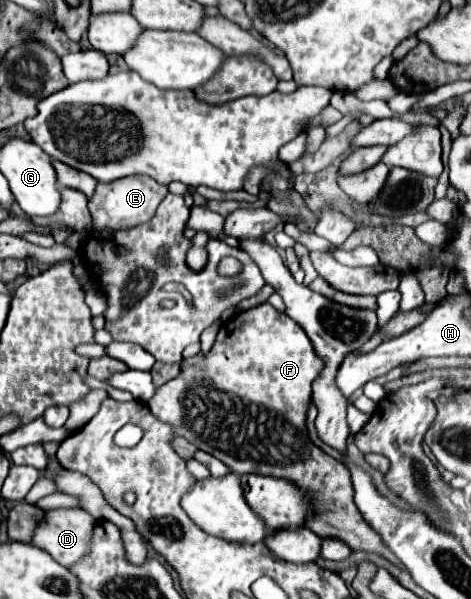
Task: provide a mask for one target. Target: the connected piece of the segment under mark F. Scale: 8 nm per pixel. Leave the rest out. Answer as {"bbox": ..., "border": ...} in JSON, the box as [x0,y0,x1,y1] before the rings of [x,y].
{"bbox":[147,302,407,570],"border":[[[265,302],[229,318],[219,330],[211,352],[183,360],[183,374],[163,384],[147,406],[159,420],[171,422],[179,436],[225,462],[235,474],[253,472],[295,478],[299,486],[313,488],[323,498],[323,506],[327,506],[309,526],[315,534],[321,538],[339,538],[351,550],[379,554],[401,570],[407,570],[387,550],[383,538],[363,520],[354,502],[349,470],[343,462],[311,444],[307,436],[307,396],[323,368],[325,362],[317,356],[303,328]]]}

